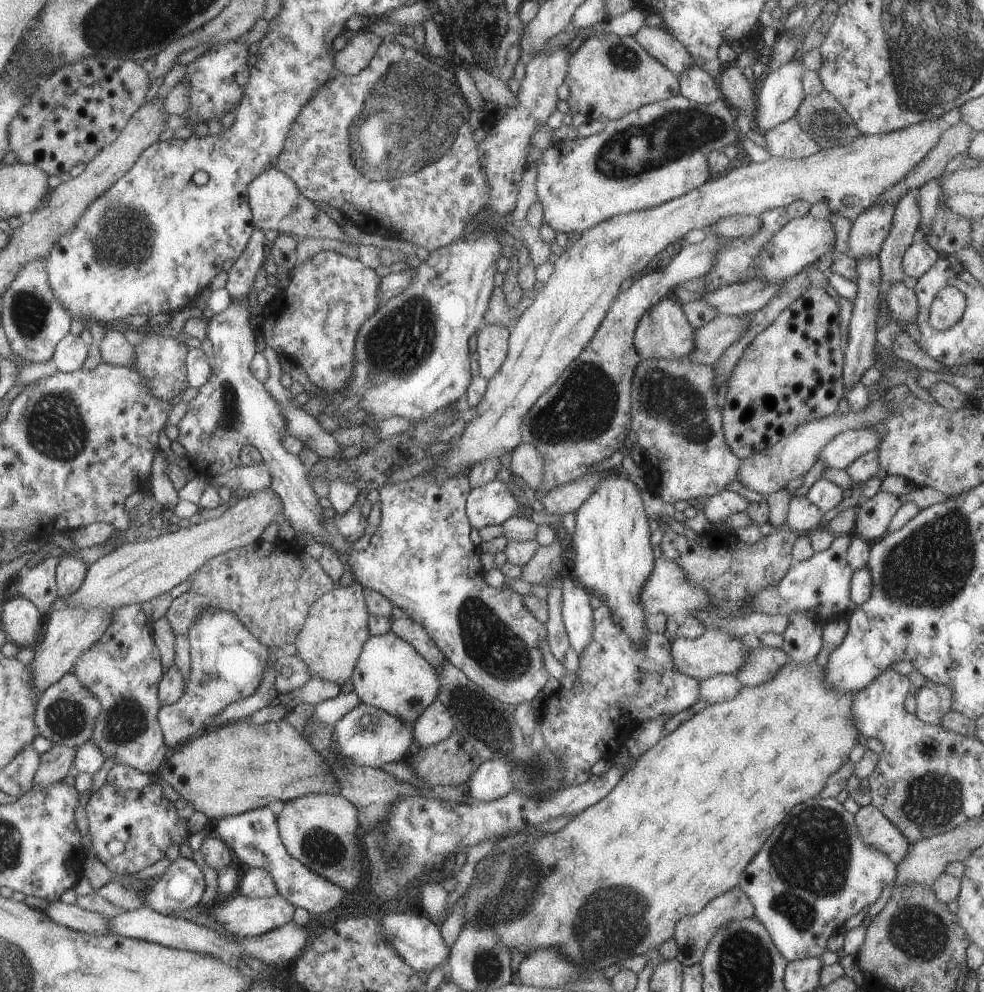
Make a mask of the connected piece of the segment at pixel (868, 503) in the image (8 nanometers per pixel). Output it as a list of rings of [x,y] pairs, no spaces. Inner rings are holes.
[[[881,490],[870,498],[860,498],[857,504],[853,535],[870,544],[888,532],[889,521],[902,505],[898,496]]]

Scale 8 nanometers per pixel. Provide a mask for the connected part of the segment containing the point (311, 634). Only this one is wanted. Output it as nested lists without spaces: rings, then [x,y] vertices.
[[[353,580],[345,588],[336,586],[331,592],[322,594],[309,607],[294,646],[296,655],[307,666],[311,678],[321,678],[337,686],[351,678],[361,647],[370,636],[367,626],[369,614],[361,592],[363,587]]]

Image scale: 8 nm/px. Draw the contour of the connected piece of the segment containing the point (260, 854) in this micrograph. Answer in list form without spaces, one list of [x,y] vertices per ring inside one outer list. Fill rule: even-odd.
[[[267,806],[225,816],[213,822],[213,834],[230,847],[236,862],[241,862],[248,868],[265,870],[271,876],[278,894],[291,906],[303,908],[311,914],[323,914],[323,912],[333,910],[345,900],[346,890],[336,884],[331,884],[322,876],[313,874],[309,868],[289,856],[279,836],[274,811],[275,807]]]

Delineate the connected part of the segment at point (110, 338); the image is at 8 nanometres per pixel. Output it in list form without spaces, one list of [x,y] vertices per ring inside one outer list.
[[[117,327],[105,332],[99,344],[100,360],[118,367],[132,367],[135,358],[135,346],[129,344]]]

